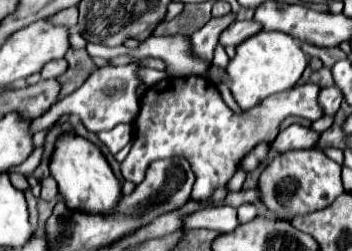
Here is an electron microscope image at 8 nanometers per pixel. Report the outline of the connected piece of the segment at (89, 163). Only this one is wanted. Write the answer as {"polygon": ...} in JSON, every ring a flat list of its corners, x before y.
{"polygon":[[61,133,55,141,55,149,49,161,51,177,59,185,59,193,63,195,69,209,85,209,91,213,107,213,113,211,117,199,121,197,121,185,113,175,109,163,101,155,99,147,91,141,75,135,75,133]]}

